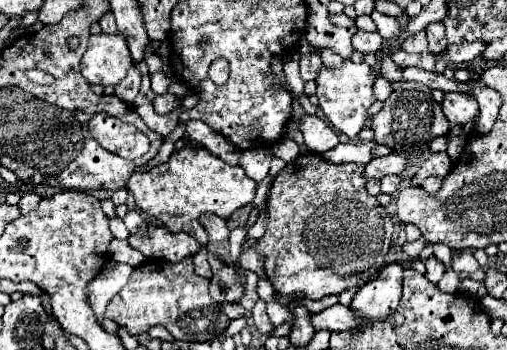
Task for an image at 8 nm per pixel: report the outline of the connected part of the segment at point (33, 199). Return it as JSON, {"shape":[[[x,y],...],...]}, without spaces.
{"shape":[[[23,193],[21,195],[21,201],[19,201],[19,209],[21,209],[21,215],[27,215],[29,211],[33,211],[41,201],[41,195],[37,193]]]}

